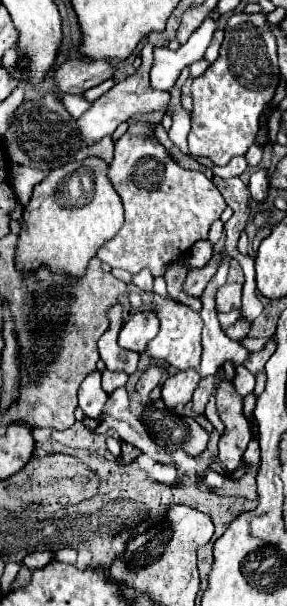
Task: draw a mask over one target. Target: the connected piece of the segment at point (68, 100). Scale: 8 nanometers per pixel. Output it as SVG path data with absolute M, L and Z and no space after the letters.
M75 94L61 96L61 102L63 102L65 110L67 110L73 118L79 118L79 116L89 108L89 102L87 102L83 96L75 96Z

